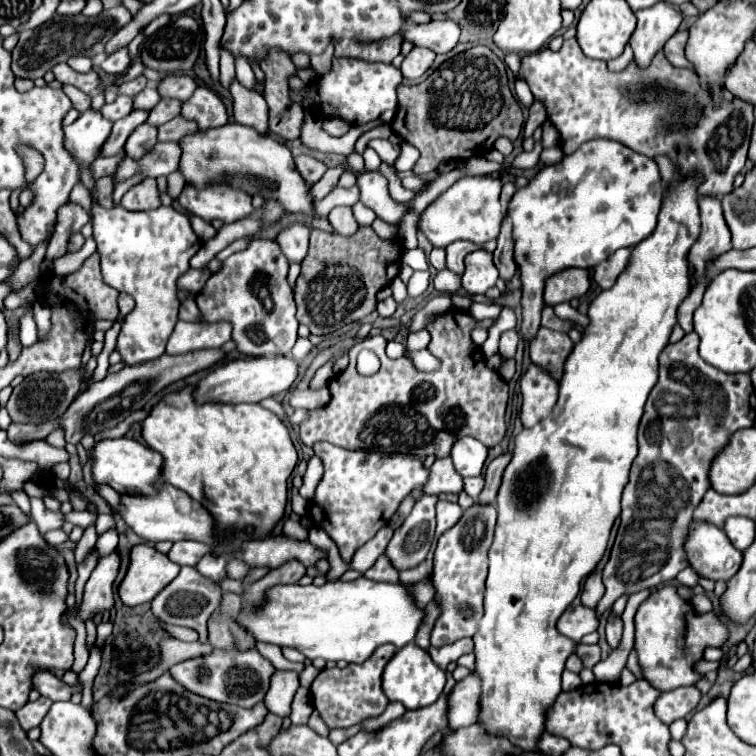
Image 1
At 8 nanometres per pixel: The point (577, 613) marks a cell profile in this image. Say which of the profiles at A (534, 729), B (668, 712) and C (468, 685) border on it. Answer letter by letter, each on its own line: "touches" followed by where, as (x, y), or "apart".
A: touches (559, 631)
B: apart
C: apart

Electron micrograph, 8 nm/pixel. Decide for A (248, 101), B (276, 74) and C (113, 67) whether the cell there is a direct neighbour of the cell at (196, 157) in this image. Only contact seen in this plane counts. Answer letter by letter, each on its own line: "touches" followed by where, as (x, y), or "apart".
A: touches (251, 127)
B: touches (276, 137)
C: apart

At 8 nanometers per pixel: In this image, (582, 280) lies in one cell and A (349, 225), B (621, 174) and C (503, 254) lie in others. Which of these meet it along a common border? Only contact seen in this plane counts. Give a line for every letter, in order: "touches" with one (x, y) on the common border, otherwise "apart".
A: apart
B: touches (555, 273)
C: apart

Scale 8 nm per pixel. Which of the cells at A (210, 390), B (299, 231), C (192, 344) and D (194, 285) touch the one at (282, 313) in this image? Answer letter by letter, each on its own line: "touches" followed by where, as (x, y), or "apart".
A: touches (265, 356)
B: touches (282, 251)
C: touches (220, 321)
D: touches (203, 284)

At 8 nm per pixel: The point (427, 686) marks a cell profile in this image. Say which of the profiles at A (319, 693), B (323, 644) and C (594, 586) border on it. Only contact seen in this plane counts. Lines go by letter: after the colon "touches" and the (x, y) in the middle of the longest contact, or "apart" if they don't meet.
A: touches (382, 674)
B: touches (406, 644)
C: apart

